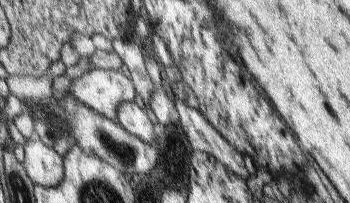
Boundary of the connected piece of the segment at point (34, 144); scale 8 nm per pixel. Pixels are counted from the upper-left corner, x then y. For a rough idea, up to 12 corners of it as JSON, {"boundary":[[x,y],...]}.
{"boundary":[[36,135],[25,167],[37,185],[61,186],[66,156]]}

